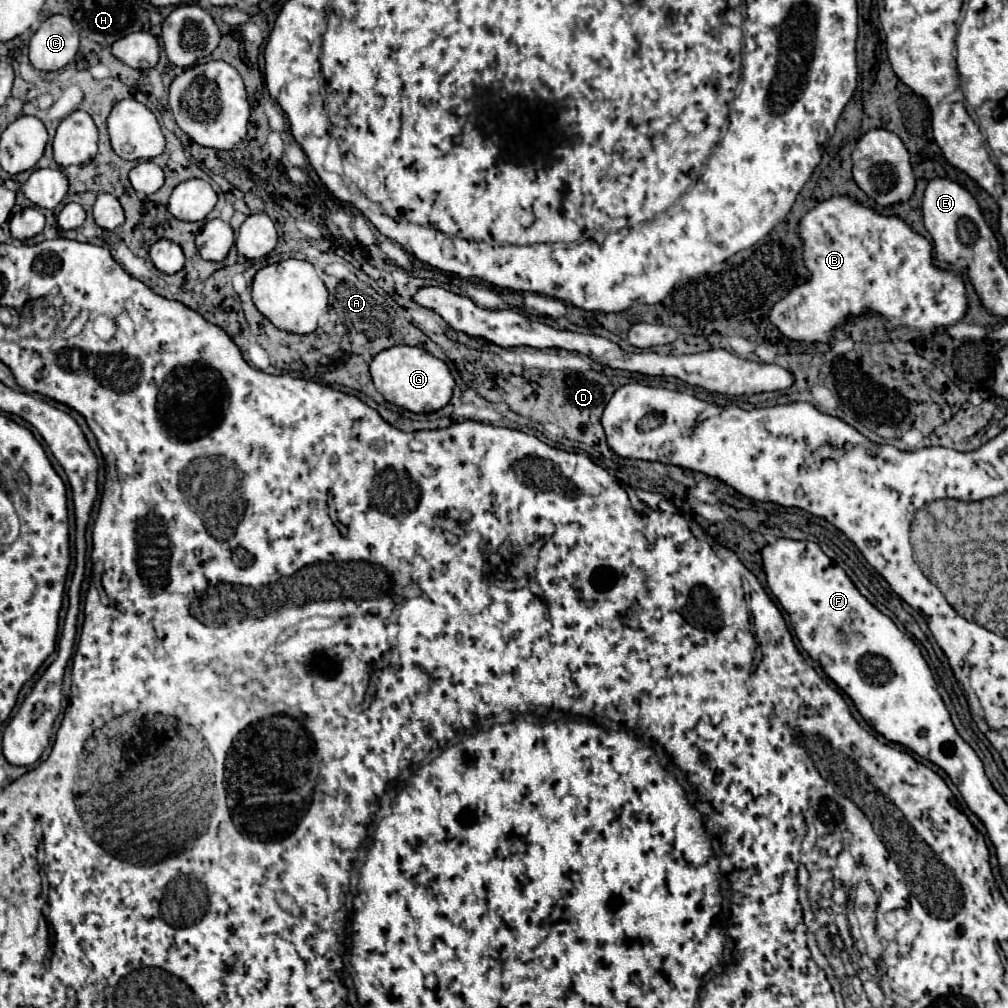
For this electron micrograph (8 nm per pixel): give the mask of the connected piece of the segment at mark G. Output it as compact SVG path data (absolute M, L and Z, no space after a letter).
M398 345L380 351L370 363L370 375L378 393L386 401L404 407L412 413L430 413L442 409L450 401L454 389L454 377L448 365L430 355L428 351L422 351L420 347Z

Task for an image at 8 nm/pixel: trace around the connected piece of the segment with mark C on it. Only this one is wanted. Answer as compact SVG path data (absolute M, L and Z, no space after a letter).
M64 15L48 17L30 39L30 63L44 73L66 67L78 51L78 31Z

